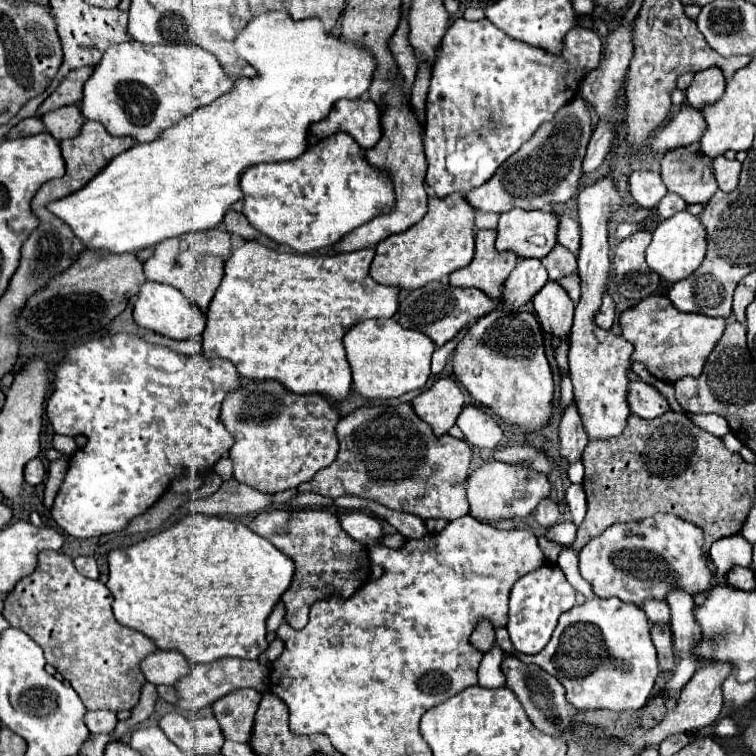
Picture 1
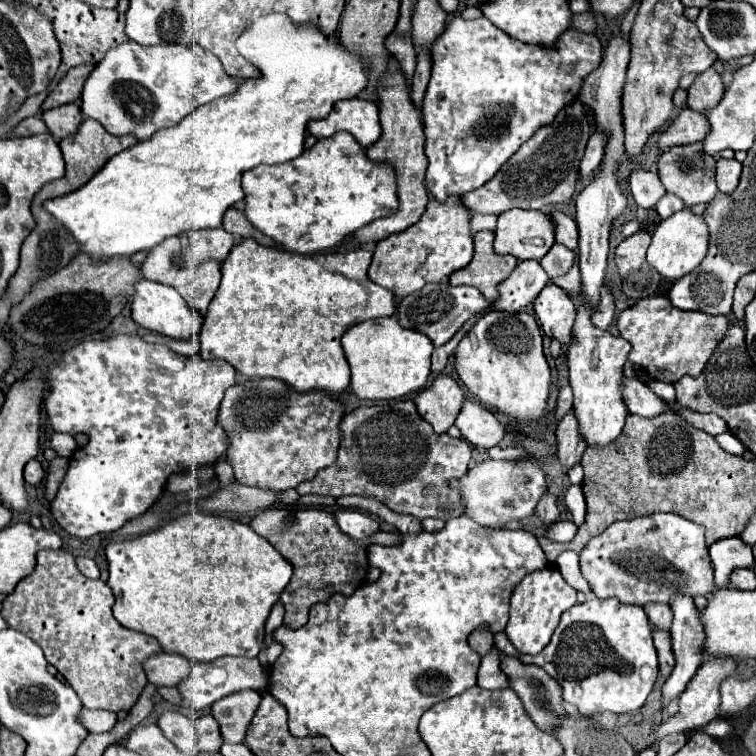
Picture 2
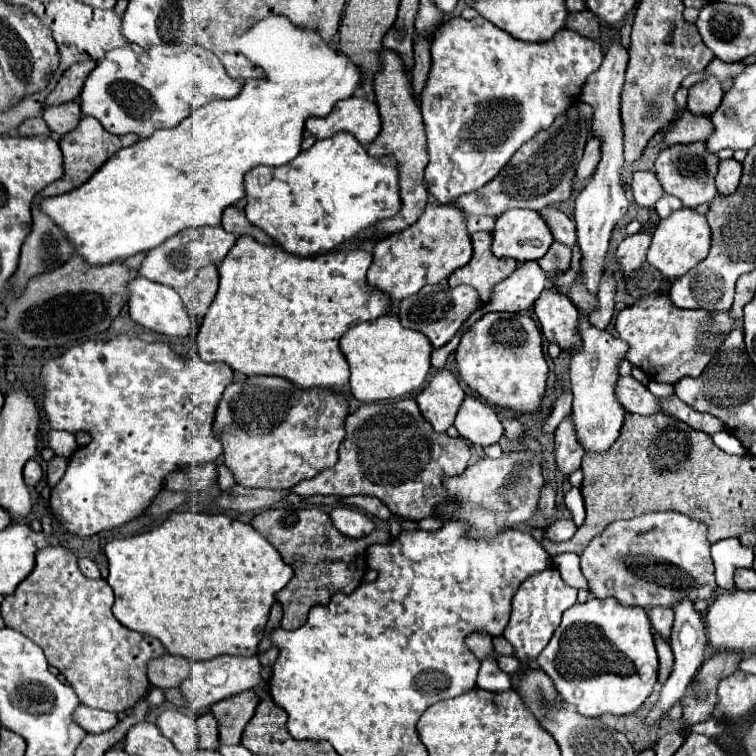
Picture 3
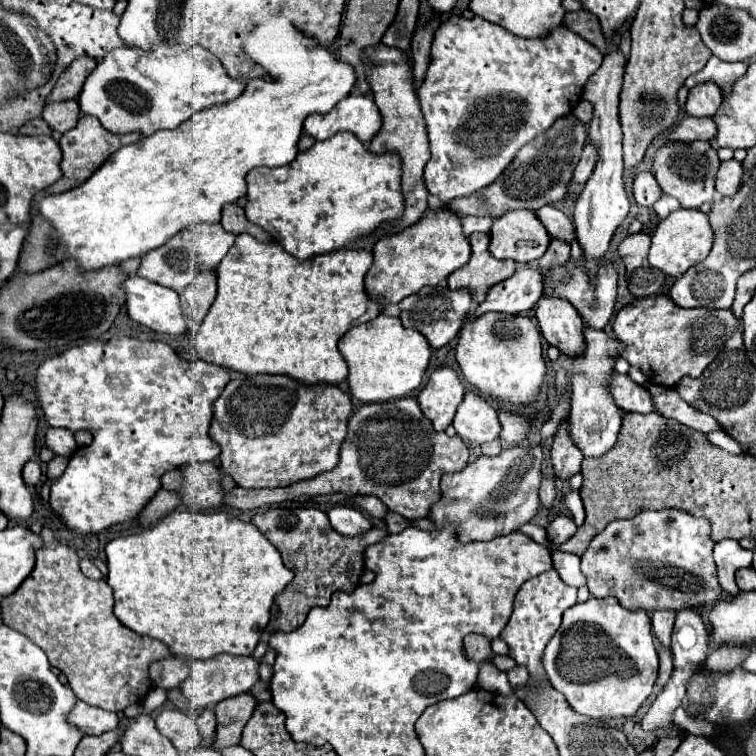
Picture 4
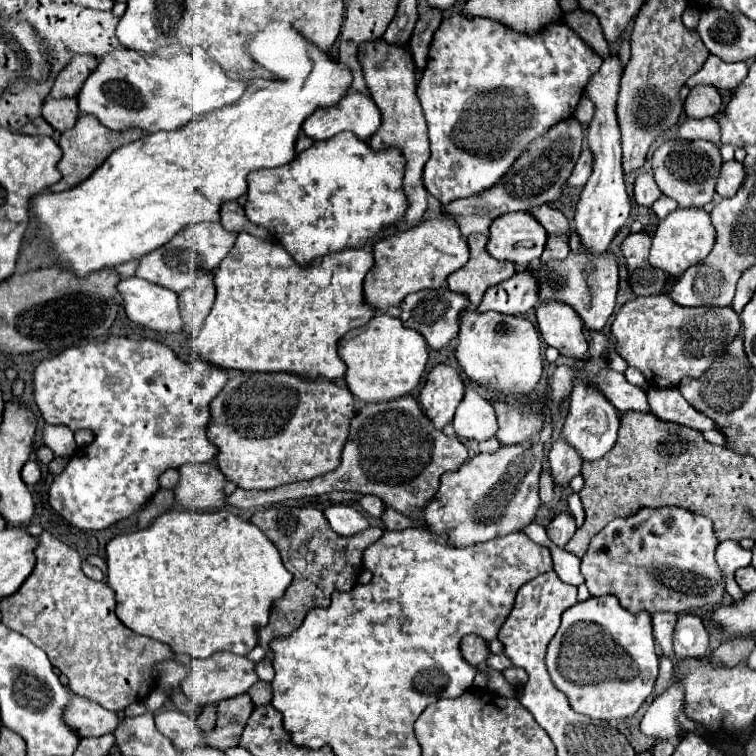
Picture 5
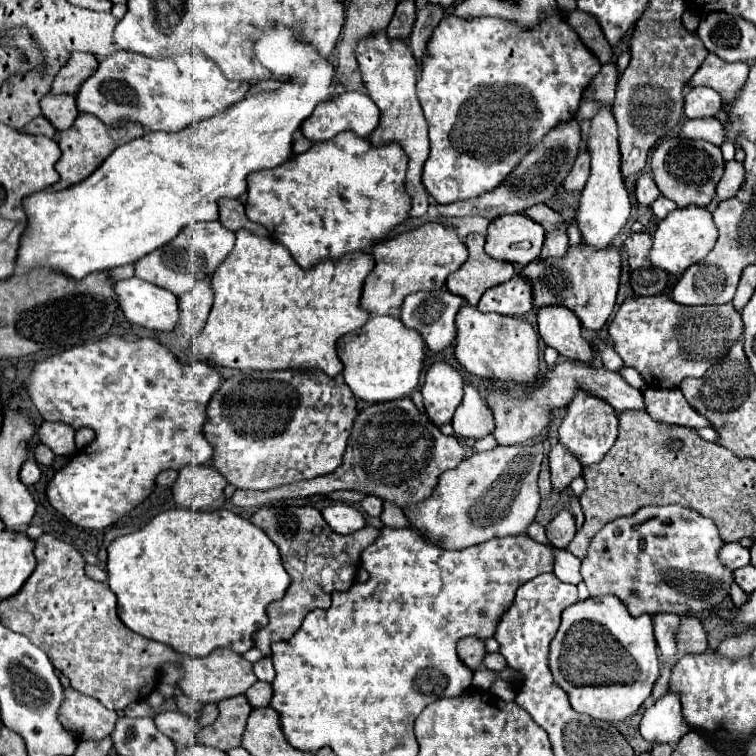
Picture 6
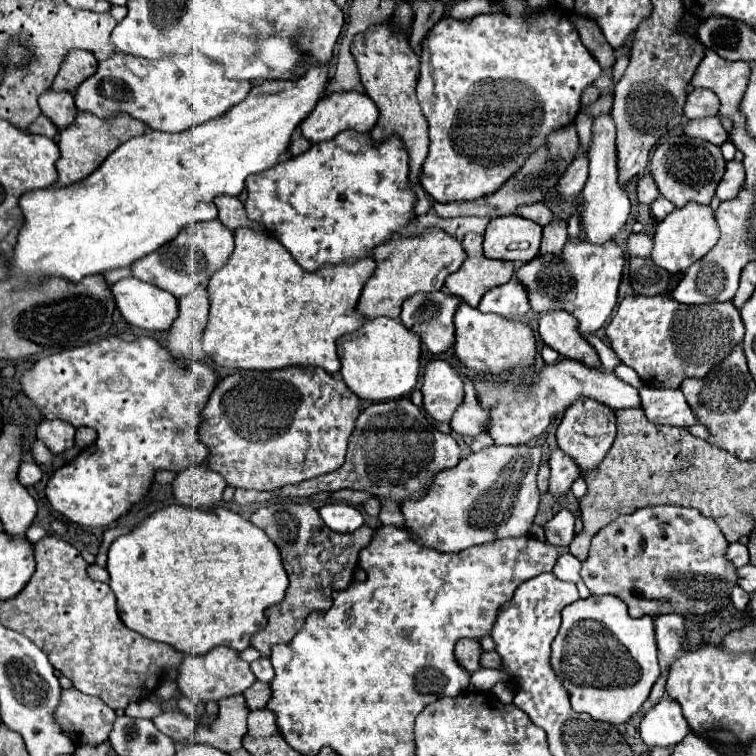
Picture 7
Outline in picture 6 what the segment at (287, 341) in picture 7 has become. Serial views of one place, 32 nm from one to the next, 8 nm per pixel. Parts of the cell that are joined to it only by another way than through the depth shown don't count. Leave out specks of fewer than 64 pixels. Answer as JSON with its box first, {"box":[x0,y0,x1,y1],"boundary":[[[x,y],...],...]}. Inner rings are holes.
{"box":[198,230,374,378],"boundary":[[[238,230],[232,254],[210,280],[214,304],[198,336],[198,348],[216,366],[238,370],[320,368],[334,378],[342,372],[336,340],[368,320],[360,310],[360,294],[370,270],[374,270],[370,254],[354,254],[354,258],[302,270],[274,238]]]}

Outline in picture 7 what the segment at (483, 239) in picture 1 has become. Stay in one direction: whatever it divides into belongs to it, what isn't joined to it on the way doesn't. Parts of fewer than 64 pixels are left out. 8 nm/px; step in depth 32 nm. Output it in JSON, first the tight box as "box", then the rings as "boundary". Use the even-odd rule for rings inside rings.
{"box":[446,234,514,308],"boundary":[[[466,234],[462,246],[466,260],[454,274],[446,278],[446,288],[450,294],[476,308],[488,290],[502,286],[502,282],[508,282],[512,278],[514,264],[488,260],[482,254],[482,236],[478,234]]]}

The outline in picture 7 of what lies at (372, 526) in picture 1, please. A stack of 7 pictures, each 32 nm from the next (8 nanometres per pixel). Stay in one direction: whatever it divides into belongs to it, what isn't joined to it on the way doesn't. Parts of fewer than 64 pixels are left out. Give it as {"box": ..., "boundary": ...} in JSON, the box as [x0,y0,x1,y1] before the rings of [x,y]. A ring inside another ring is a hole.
{"box":[318,504,362,532],"boundary":[[[326,504],[318,510],[320,518],[324,520],[324,524],[334,530],[334,532],[354,532],[356,528],[362,526],[362,514],[358,508],[350,506],[350,504]]]}

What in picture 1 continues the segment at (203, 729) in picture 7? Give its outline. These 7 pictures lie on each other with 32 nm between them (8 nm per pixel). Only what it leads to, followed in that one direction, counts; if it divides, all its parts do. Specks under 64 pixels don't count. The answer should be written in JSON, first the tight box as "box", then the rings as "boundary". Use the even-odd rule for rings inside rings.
{"box":[212,688,262,742],"boundary":[[[244,688],[244,690],[236,690],[232,694],[226,694],[224,698],[216,700],[212,704],[214,718],[218,720],[226,740],[248,742],[260,698],[262,698],[262,694],[258,690]]]}

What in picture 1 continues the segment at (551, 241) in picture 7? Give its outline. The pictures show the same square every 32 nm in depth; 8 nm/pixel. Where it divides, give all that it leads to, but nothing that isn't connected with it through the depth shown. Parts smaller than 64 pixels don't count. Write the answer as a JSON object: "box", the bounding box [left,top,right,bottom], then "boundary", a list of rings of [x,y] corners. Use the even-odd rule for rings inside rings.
{"box":[542,244,576,280],"boundary":[[[556,244],[552,248],[552,252],[542,258],[542,264],[546,266],[550,280],[558,280],[558,278],[570,274],[572,270],[576,270],[576,254],[572,254],[564,246]]]}

